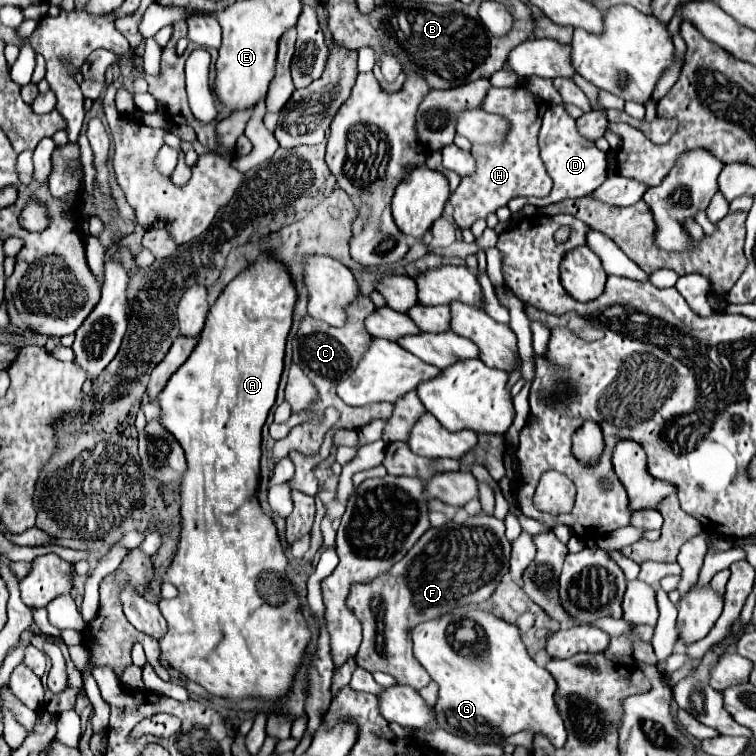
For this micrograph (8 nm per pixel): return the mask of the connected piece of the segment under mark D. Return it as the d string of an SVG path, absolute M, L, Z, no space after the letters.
M551 106L545 112L543 126L539 130L539 150L541 150L541 160L545 164L545 170L547 170L547 174L553 180L553 190L545 198L517 196L517 198L509 200L507 206L509 206L511 212L519 212L525 204L549 206L549 204L561 202L565 198L581 198L581 196L587 196L595 188L599 188L599 184L603 184L603 180L607 178L607 160L605 160L605 154L591 140L583 138L577 132L575 120L565 112L563 106Z

